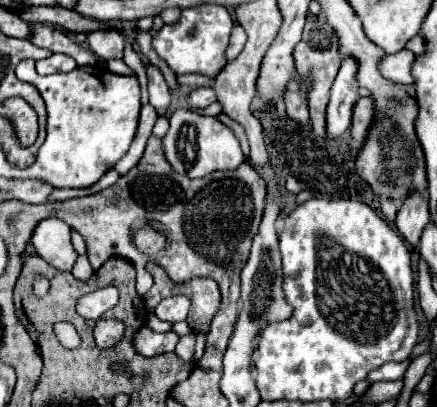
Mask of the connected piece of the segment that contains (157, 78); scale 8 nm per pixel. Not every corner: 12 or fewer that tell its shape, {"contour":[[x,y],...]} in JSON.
{"contour":[[145,64],[149,104],[159,116],[171,106],[169,86],[159,68]]}

